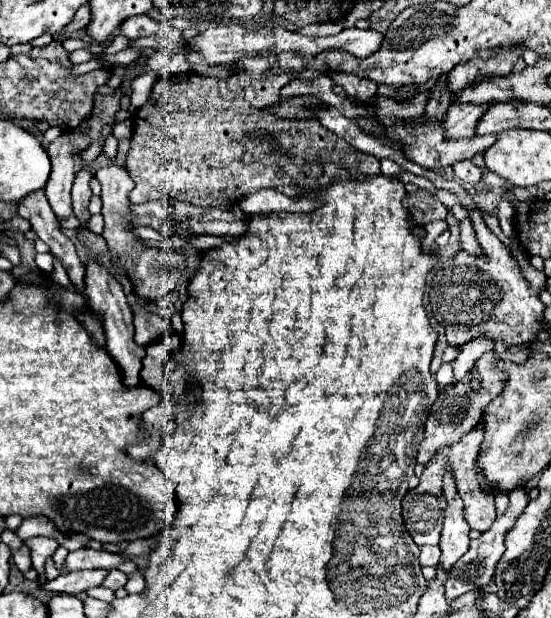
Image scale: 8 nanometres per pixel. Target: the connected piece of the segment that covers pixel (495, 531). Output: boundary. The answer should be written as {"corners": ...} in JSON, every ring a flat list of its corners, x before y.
{"corners":[[518,487,516,491,512,491,508,511,506,511,502,517,498,517,498,519,492,523,492,527,482,533,480,539,474,539,474,541,470,543,470,549,466,551,466,555,462,555,462,557,454,563,454,567,450,569,450,575,448,575,446,583,444,583,444,587,446,587,446,599,448,599,448,601,452,601,452,599,456,599,456,597,460,597,460,595,464,595,464,593,476,589,476,587,482,587,482,585,486,585,486,583,490,581,490,577,494,575,496,563,500,561,500,557,502,557,502,553,504,553,504,537,506,537,506,533,512,529,512,525,516,523,518,515,524,511,526,505,528,505,528,495,524,493,524,487]]}

